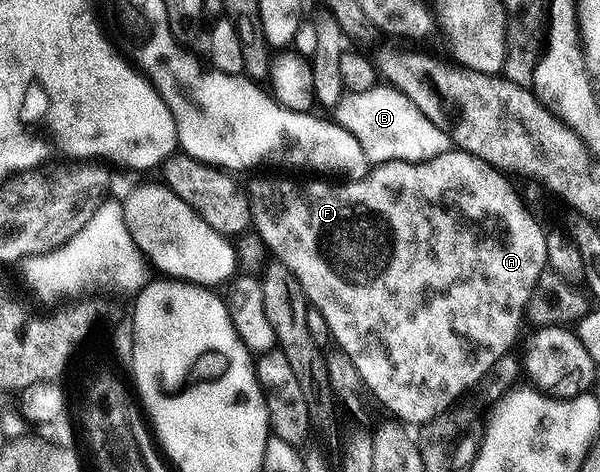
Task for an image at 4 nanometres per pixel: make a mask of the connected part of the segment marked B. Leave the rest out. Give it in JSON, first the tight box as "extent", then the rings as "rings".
{"extent":[341,85,453,165],"rings":[[[377,85],[373,89],[365,89],[365,93],[346,92],[341,111],[344,111],[341,116],[344,129],[357,137],[361,149],[365,149],[368,164],[378,165],[394,159],[420,163],[452,150],[453,144],[447,133],[429,121],[413,101],[390,85]]]}

